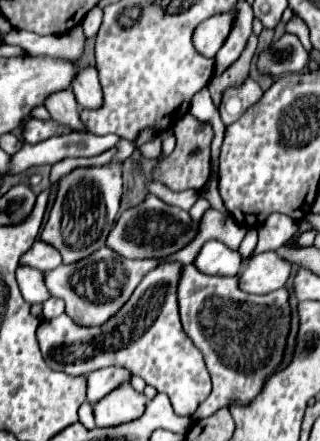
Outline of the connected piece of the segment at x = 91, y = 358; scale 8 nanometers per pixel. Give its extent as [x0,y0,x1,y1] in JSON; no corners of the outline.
[37,264,211,416]

